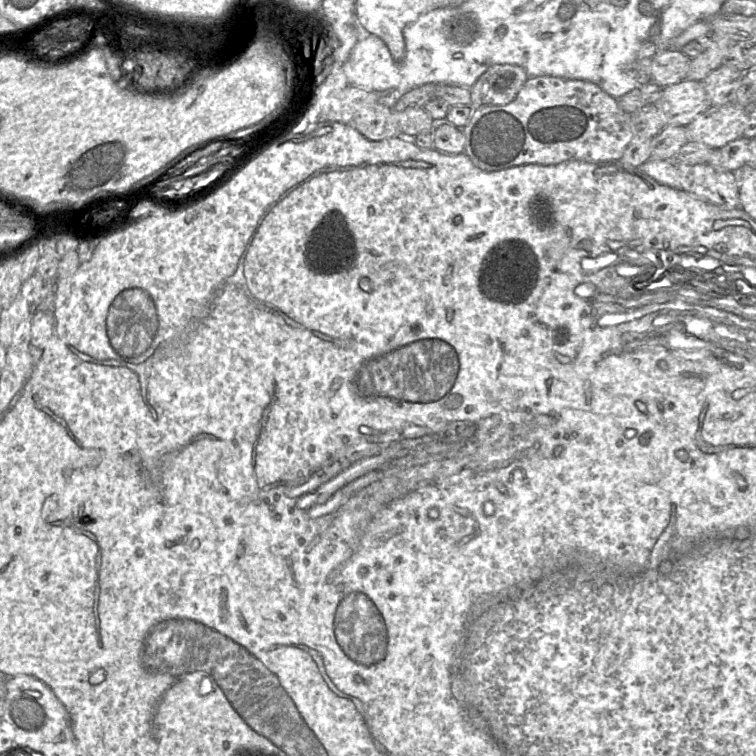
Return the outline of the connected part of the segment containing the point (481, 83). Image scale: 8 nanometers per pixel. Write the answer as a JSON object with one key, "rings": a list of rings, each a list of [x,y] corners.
{"rings":[[[493,65],[470,87],[470,106],[474,110],[485,105],[506,105],[515,99],[528,78],[521,66]]]}

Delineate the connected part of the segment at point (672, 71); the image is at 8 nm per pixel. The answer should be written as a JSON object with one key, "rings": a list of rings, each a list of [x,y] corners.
{"rings":[[[675,48],[659,51],[652,58],[651,81],[662,88],[686,79],[691,58]]]}

